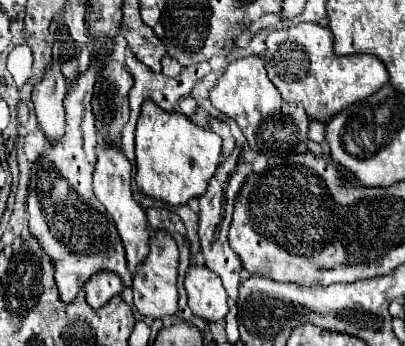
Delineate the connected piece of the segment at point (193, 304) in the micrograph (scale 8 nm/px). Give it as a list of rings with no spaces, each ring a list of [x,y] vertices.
[[[191,265],[185,277],[185,289],[191,311],[203,321],[219,321],[227,315],[227,293],[211,269]]]

